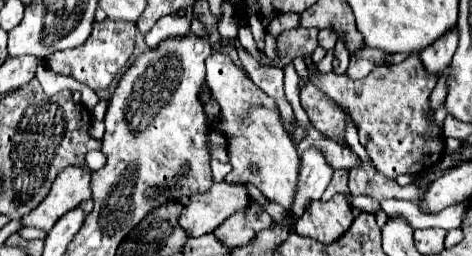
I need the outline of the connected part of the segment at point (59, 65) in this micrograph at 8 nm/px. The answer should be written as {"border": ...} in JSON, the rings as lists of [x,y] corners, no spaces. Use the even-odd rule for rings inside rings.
{"border":[[[106,18],[104,22],[94,24],[92,34],[84,46],[50,54],[46,58],[46,66],[52,68],[56,74],[72,76],[74,80],[90,86],[96,92],[106,90],[130,60],[134,52],[134,36],[136,36],[136,26],[132,22],[116,22]]]}

